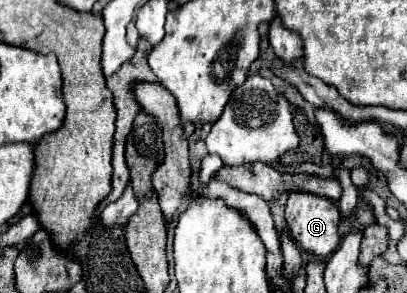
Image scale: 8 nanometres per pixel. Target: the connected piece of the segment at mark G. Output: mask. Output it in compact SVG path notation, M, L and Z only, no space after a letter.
M289 191L289 199L285 205L285 221L291 235L305 251L325 257L339 247L339 209L327 197L305 191Z

